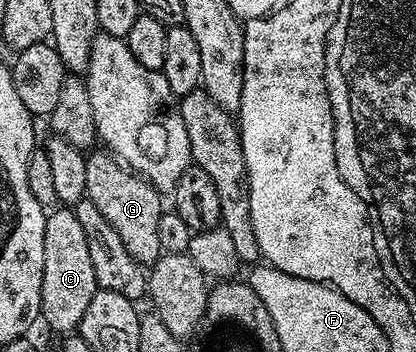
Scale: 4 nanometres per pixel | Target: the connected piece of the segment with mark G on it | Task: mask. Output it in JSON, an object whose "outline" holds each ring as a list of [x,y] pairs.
{"outline":[[[92,151],[87,154],[86,191],[87,200],[102,211],[106,223],[118,231],[118,239],[122,239],[126,251],[134,255],[134,259],[145,267],[151,267],[162,256],[158,243],[158,219],[162,212],[162,195],[149,181],[138,173],[125,167],[117,158],[107,151]]]}

